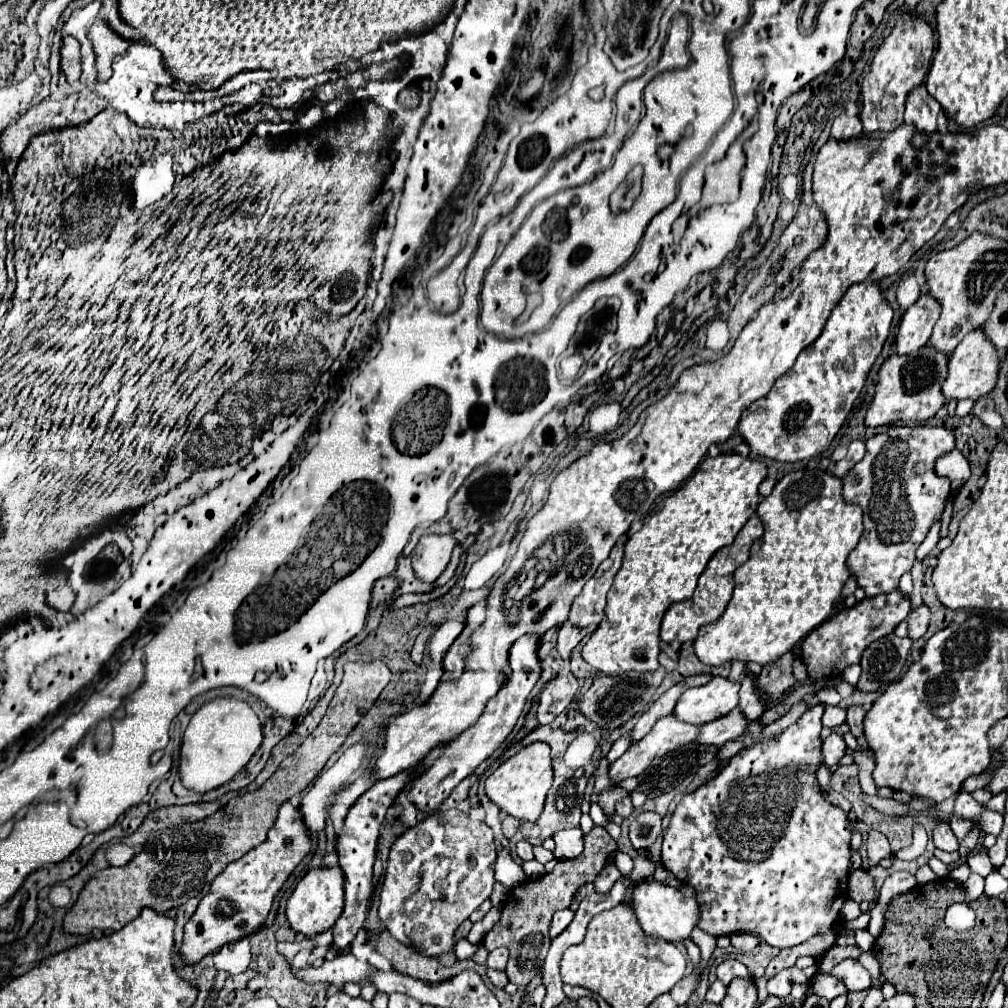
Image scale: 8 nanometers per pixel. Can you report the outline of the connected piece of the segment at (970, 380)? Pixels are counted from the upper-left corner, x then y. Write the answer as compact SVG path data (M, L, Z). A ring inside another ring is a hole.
M982 329L970 331L970 335L966 335L960 341L958 349L954 349L948 361L948 375L946 375L946 381L942 383L942 395L946 397L946 403L960 401L960 399L976 401L988 395L988 391L996 385L1000 361L1002 361L1002 355L998 355L998 351L994 351L994 345L986 341Z

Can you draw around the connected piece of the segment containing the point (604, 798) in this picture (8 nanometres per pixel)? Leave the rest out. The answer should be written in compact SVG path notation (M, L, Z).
M618 787L608 789L608 791L604 791L604 793L598 795L598 803L600 803L600 807L604 809L604 813L606 813L608 819L610 819L612 813L614 813L614 805L616 805L616 801L622 799L624 795L628 795L628 791L626 791L626 789L618 789Z

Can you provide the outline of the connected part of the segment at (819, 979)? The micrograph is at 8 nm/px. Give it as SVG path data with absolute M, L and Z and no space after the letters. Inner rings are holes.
M816 973L814 979L810 981L810 993L818 995L818 997L826 997L828 1001L832 1001L834 997L846 993L846 987L830 973Z

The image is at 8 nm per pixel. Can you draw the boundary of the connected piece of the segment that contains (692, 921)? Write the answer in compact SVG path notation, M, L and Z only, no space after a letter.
M646 879L646 881L640 881L640 883L634 885L632 907L634 907L634 913L636 913L642 929L648 935L662 937L666 941L674 941L674 939L680 941L684 937L690 937L690 931L698 923L698 903L696 903L696 899L686 897L678 889L674 889L670 885L664 885L660 881L654 881L654 879Z

